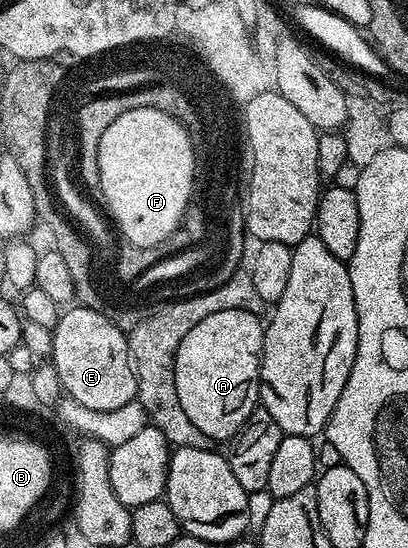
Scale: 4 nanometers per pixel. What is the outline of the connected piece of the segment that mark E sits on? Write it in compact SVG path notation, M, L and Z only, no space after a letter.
M81 304L71 305L67 310L70 311L67 314L65 311L52 327L52 365L59 387L72 400L92 409L118 409L135 401L137 380L130 365L127 335L121 325Z

